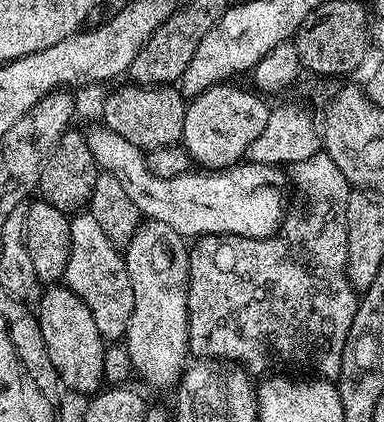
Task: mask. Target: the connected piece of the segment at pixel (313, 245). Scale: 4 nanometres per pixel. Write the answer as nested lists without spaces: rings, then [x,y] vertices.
[[[322,151],[311,155],[309,159],[295,162],[291,166],[291,185],[301,192],[305,200],[305,209],[309,214],[298,225],[286,224],[283,229],[285,241],[278,239],[254,239],[252,237],[235,237],[232,235],[206,235],[196,242],[189,250],[189,352],[197,359],[228,361],[252,371],[264,374],[269,365],[269,357],[273,361],[294,361],[297,365],[306,365],[314,369],[314,374],[325,379],[335,379],[341,373],[341,356],[345,350],[345,340],[349,337],[351,323],[355,319],[355,311],[359,300],[358,290],[347,279],[347,199],[351,186],[343,171],[335,167],[328,153]]]

